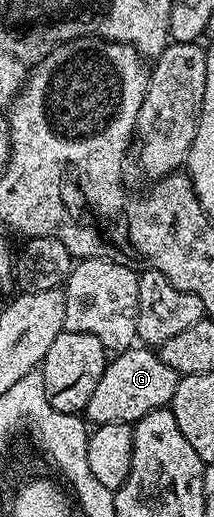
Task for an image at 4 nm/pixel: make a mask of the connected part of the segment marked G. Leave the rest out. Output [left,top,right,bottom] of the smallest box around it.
[84,346,180,425]

